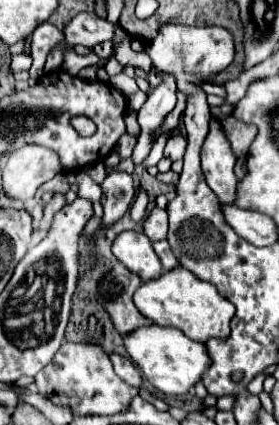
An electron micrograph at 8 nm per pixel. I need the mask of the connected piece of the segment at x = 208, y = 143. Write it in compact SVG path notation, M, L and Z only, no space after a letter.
M213 119L211 131L201 149L201 167L207 177L207 185L219 197L221 205L231 205L237 199L237 175L233 171L235 159L229 151L229 143L221 131L221 125Z

